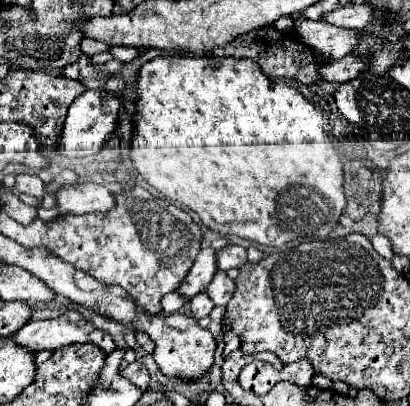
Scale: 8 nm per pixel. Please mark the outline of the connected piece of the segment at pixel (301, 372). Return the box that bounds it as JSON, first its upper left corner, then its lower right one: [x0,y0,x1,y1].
[281,360,313,386]

